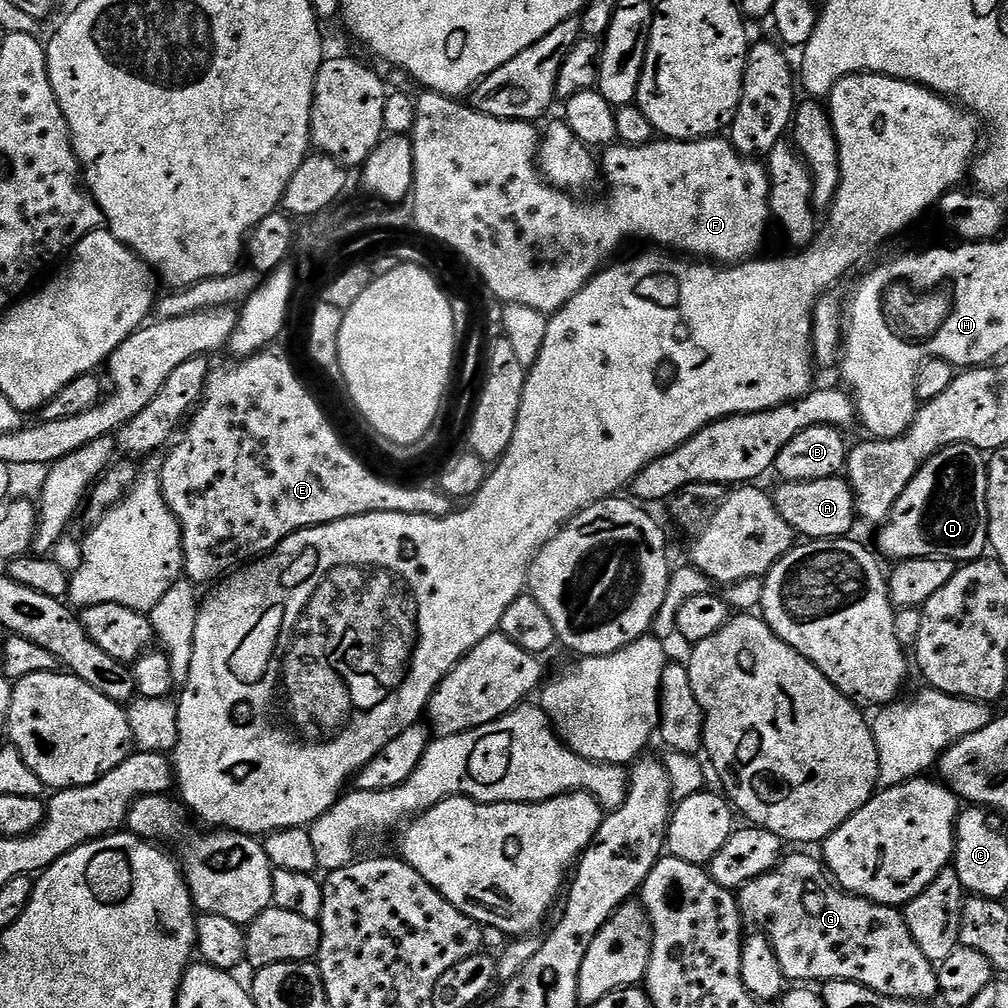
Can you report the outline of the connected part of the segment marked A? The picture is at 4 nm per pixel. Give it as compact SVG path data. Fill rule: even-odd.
M831 476L830 478L822 478L821 480L811 480L810 482L784 482L779 485L781 488L777 492L771 493L772 501L776 504L778 514L782 514L782 518L786 518L786 522L790 522L790 526L801 537L808 540L839 540L847 537L848 532L852 528L852 523L857 523L858 513L856 511L856 495L852 492L852 485L847 479L840 476Z

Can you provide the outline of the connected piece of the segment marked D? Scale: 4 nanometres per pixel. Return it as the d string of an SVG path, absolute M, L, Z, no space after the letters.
M952 444L931 456L902 490L878 532L880 548L892 562L927 556L946 556L957 562L981 559L990 548L985 453L972 444Z

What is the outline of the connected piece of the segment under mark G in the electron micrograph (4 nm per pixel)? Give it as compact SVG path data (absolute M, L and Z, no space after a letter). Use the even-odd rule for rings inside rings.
M785 855L771 872L746 882L738 890L741 916L749 925L756 924L752 926L762 930L764 935L768 937L768 941L774 946L774 954L778 954L778 966L782 966L782 974L785 981L812 982L808 980L820 980L819 982L827 982L829 980L845 980L846 982L861 984L867 988L873 988L878 994L889 996L895 1000L923 1002L923 1000L933 999L935 1001L940 994L940 983L936 977L937 969L934 967L933 961L928 960L926 954L922 954L922 950L918 950L918 942L914 942L914 938L910 938L910 930L904 921L903 911L891 904L875 904L872 900L867 900L861 896L853 896L845 892L843 888L834 883L833 877L830 875L827 867L817 857L816 860L812 856Z

